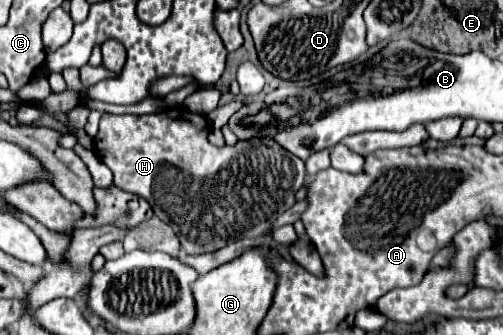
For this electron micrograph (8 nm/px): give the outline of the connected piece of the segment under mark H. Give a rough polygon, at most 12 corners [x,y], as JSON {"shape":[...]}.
{"shape":[[104,113],[113,185],[187,255],[263,235],[305,163],[204,115]]}

